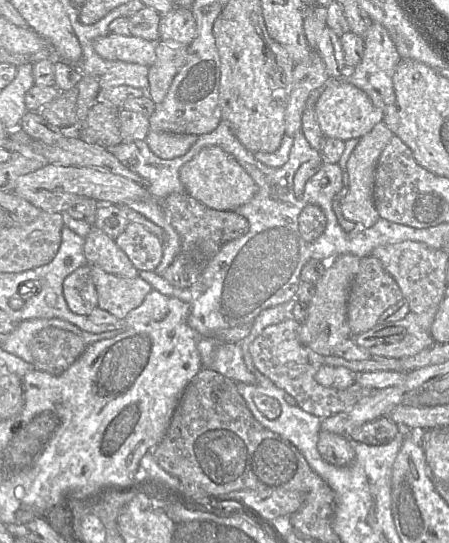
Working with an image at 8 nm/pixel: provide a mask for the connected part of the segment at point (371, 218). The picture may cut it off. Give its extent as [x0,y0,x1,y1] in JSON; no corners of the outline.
[341,123,394,228]

